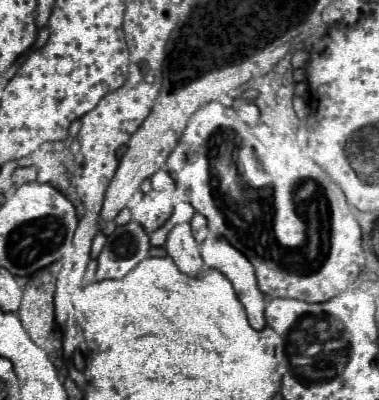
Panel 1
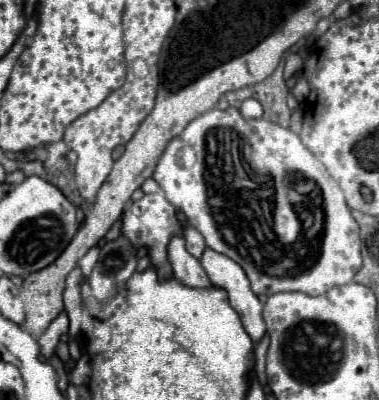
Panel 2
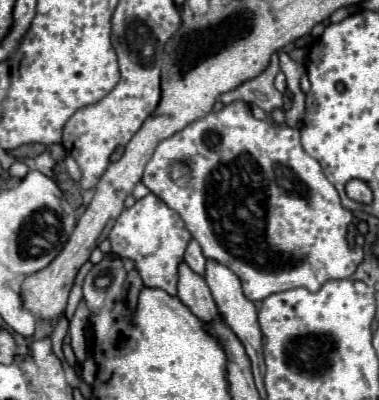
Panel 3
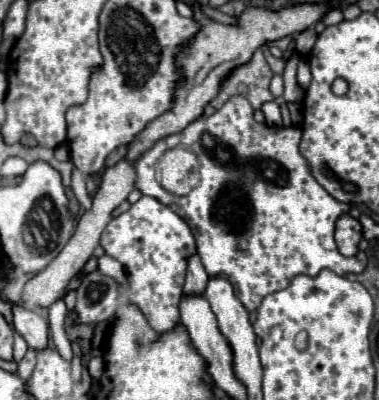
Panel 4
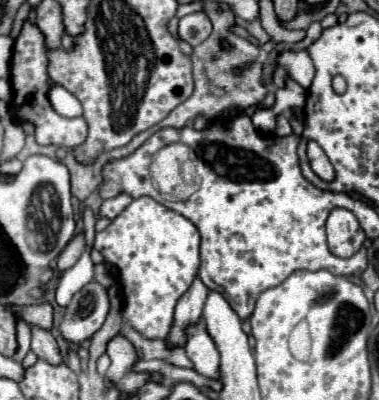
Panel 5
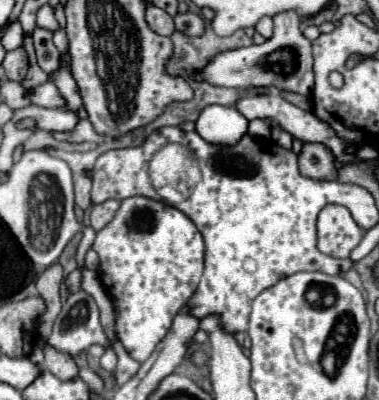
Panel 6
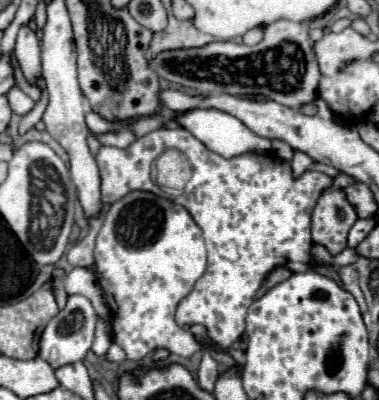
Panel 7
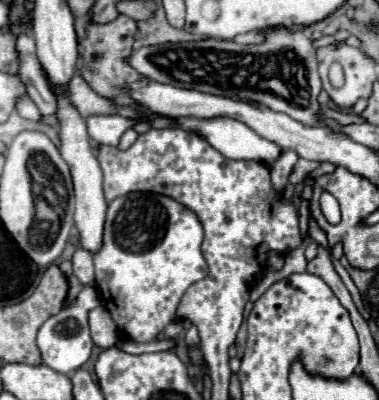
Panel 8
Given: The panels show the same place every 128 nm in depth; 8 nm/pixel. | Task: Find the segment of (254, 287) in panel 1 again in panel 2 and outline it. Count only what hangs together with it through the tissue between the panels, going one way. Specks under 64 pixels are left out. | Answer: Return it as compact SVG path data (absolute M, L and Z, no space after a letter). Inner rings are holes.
M212 248L204 250L200 262L210 282L228 292L230 304L240 314L246 332L252 336L254 342L258 342L266 332L266 324L262 320L262 302L252 292L246 272L232 258Z

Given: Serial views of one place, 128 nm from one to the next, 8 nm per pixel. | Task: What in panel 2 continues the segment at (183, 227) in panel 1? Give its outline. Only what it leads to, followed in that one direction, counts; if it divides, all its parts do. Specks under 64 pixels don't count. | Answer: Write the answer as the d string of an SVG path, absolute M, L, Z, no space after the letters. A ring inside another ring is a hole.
M174 236L168 244L168 262L176 280L192 288L208 288L210 280L198 258L186 250L184 236Z

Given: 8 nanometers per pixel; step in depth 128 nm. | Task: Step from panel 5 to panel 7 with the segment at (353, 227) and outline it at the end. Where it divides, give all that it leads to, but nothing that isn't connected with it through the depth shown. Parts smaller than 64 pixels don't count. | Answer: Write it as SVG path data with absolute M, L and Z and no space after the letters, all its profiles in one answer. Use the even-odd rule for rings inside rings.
M346 174L336 176L334 184L320 196L312 214L312 242L324 246L332 256L346 248L348 228L356 222L356 210L344 198L344 186L352 184Z

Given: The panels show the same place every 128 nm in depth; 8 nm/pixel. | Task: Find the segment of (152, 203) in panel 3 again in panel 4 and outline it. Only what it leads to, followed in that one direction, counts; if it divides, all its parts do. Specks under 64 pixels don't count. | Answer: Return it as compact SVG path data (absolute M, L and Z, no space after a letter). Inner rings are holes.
M142 196L128 212L116 216L106 226L100 244L108 256L122 262L128 270L126 300L142 310L156 332L172 330L180 320L178 306L186 264L188 258L196 254L196 240L186 222L156 198Z

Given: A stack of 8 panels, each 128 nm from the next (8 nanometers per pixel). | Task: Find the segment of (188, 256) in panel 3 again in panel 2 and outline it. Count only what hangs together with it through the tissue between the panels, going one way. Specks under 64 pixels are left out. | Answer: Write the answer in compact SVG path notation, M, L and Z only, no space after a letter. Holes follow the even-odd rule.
M184 222L184 226L182 226L182 234L184 234L184 238L186 238L186 248L188 248L188 252L190 252L192 256L200 258L202 252L204 252L204 248L206 248L204 236L200 236L200 232L198 232L196 228L192 228L188 222Z

